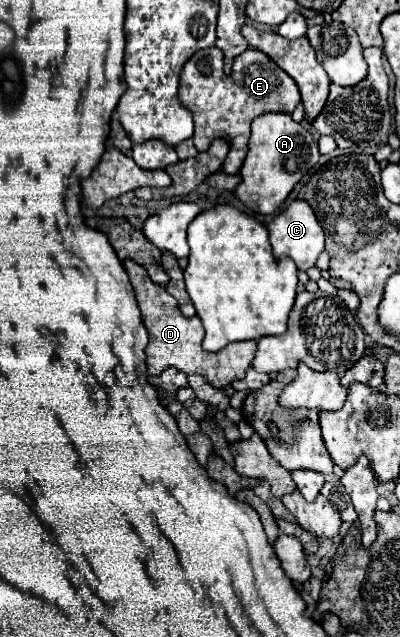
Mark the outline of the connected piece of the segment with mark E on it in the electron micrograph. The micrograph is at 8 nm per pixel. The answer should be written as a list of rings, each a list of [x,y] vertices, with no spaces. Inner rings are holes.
[[[216,46],[198,50],[182,66],[180,76],[180,100],[194,114],[194,146],[198,152],[208,150],[214,138],[230,142],[230,152],[224,160],[222,170],[226,174],[238,174],[248,150],[250,122],[264,112],[292,112],[300,102],[300,90],[296,82],[276,66],[264,52],[246,50],[236,58],[232,74],[224,76],[222,54]],[[228,86],[228,88],[226,88]]]

